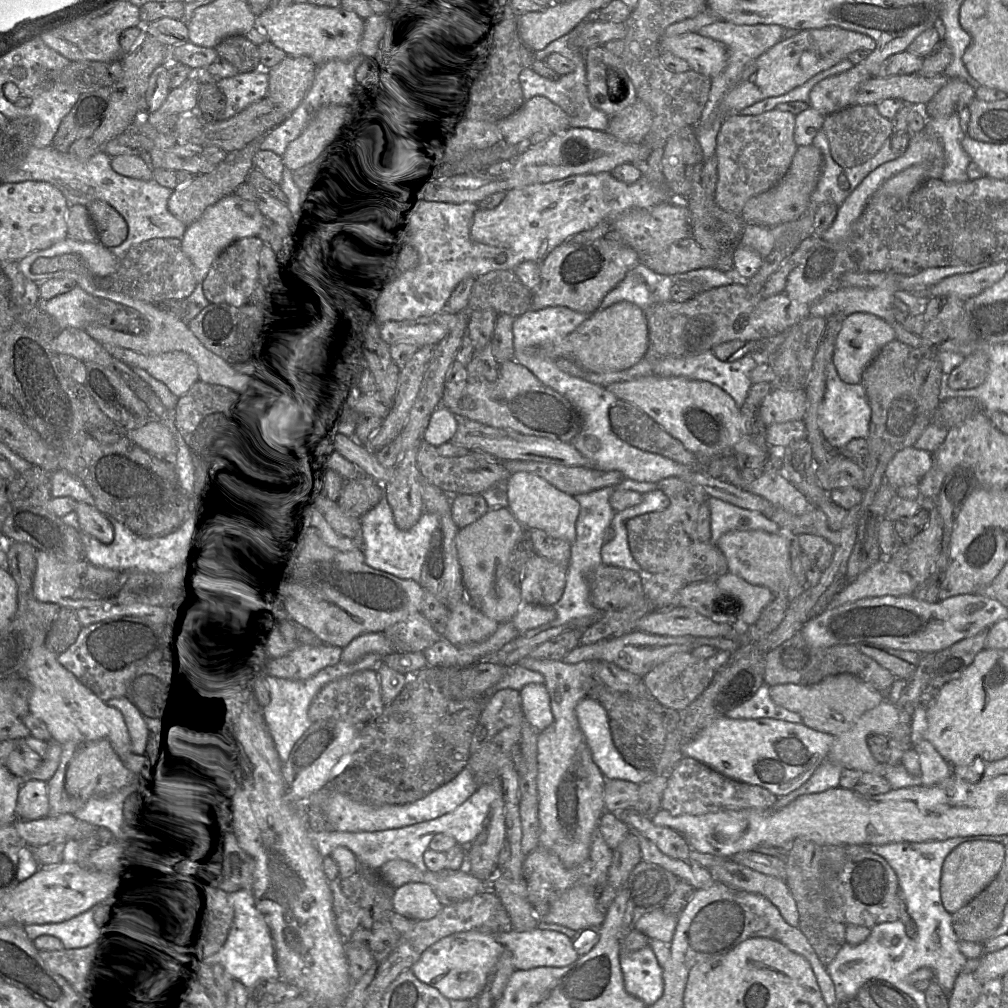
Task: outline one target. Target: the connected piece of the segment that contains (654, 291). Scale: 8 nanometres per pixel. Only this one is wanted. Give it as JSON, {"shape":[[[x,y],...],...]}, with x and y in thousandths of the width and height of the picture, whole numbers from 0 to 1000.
{"shape":[[[634,261],[600,294],[593,308],[622,299],[631,302],[639,310],[650,302],[666,299],[669,280],[668,274],[652,271]]]}

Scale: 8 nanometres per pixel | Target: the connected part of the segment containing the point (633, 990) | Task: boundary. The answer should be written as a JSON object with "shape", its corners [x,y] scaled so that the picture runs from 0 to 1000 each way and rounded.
{"shape":[[[642,938],[625,945],[615,945],[615,958],[620,982],[642,998],[658,987],[658,959],[648,942]]]}

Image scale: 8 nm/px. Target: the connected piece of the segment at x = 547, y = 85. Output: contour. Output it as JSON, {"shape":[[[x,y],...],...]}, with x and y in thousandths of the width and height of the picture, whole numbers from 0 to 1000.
{"shape":[[[576,24],[570,27],[565,33],[545,43],[537,51],[529,52],[530,60],[534,61],[540,61],[545,54],[553,53],[558,55],[569,63],[570,68],[568,71],[558,74],[552,79],[546,79],[535,75],[528,68],[522,67],[515,73],[515,83],[517,85],[520,100],[532,95],[541,96],[563,113],[565,127],[583,127],[591,130],[601,130],[606,116],[591,108],[586,103],[581,79],[580,54],[569,48],[569,39],[575,30]]]}

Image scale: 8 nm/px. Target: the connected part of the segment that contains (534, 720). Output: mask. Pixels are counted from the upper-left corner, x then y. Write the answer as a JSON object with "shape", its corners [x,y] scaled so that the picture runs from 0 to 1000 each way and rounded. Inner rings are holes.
{"shape":[[[523,679],[515,688],[519,710],[534,726],[549,717],[547,696],[539,679]]]}

